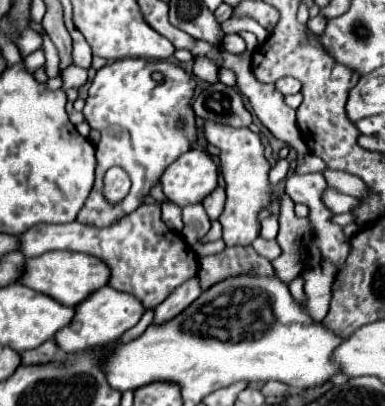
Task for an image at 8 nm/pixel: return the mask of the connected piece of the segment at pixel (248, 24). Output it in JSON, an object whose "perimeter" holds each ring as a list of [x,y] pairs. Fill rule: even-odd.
{"perimeter":[[[230,18],[222,24],[222,30],[224,32],[242,32],[242,30],[250,30],[258,36],[258,42],[262,44],[266,38],[268,38],[268,30],[262,28],[256,20],[252,18]]]}

